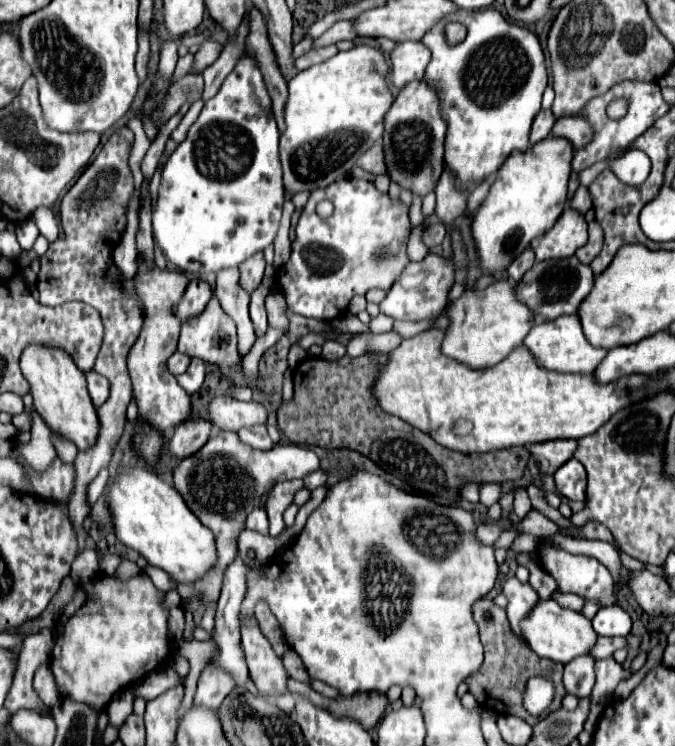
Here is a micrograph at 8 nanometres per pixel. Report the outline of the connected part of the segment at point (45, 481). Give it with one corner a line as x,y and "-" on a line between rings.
18,458
18,464
26,474
30,494
40,496
44,500
58,500
64,504
70,502
76,478
74,464
64,464
60,458
54,458
44,472
36,472
22,458

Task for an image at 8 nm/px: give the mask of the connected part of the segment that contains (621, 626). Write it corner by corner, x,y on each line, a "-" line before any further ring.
612,604
598,610
598,614
592,618
592,626
598,636
628,636
632,620
626,610

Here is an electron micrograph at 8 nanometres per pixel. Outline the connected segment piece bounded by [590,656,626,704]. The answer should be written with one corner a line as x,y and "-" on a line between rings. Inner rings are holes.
612,656
604,660
596,660
596,684
590,694
592,702
604,704
604,696
612,692
618,686
618,682
624,678
626,678
624,668

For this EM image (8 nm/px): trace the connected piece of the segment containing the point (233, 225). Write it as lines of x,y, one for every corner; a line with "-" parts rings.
242,56
218,94
204,104
186,140
178,144
162,170
152,226
160,252
176,270
194,276
218,274
224,268
238,268
244,260
274,242
284,204
278,136
280,132
272,116
272,102
262,74
250,56

